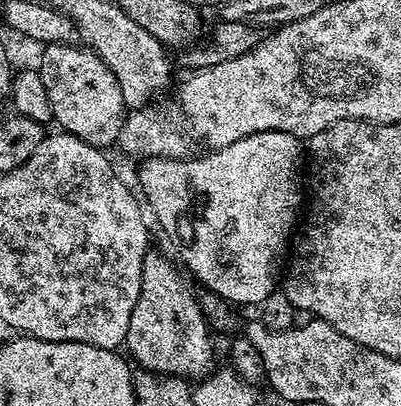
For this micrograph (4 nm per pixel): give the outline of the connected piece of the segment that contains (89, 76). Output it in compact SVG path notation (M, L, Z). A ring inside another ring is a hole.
M79 45L44 46L41 51L38 69L42 84L46 84L46 96L50 96L55 125L91 146L115 147L124 127L126 107L114 72L91 49Z

